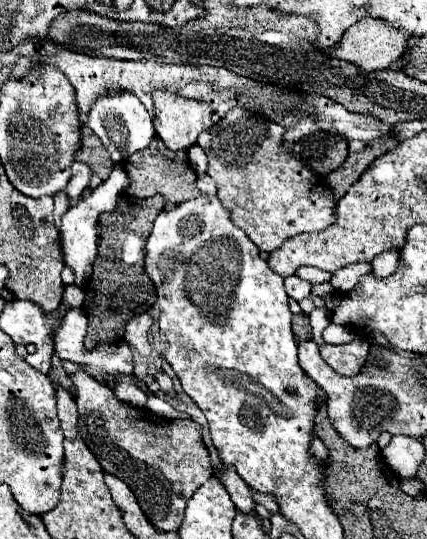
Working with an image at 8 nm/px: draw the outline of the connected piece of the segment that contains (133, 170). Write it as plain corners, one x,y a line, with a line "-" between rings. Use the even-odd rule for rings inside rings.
155,136
145,150
129,156
129,160
121,164
121,168
129,176
129,186
125,188
125,192
135,198
151,198
155,194
161,194
169,204
179,204
183,200
191,200
197,194
201,194
195,186
197,174
193,172
187,160
187,152
169,152
169,148
161,144
159,136

